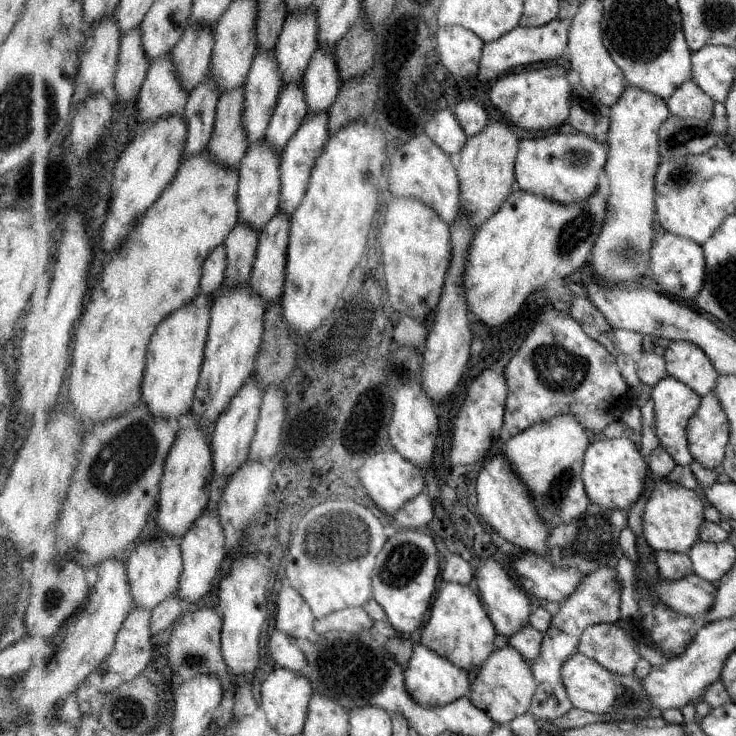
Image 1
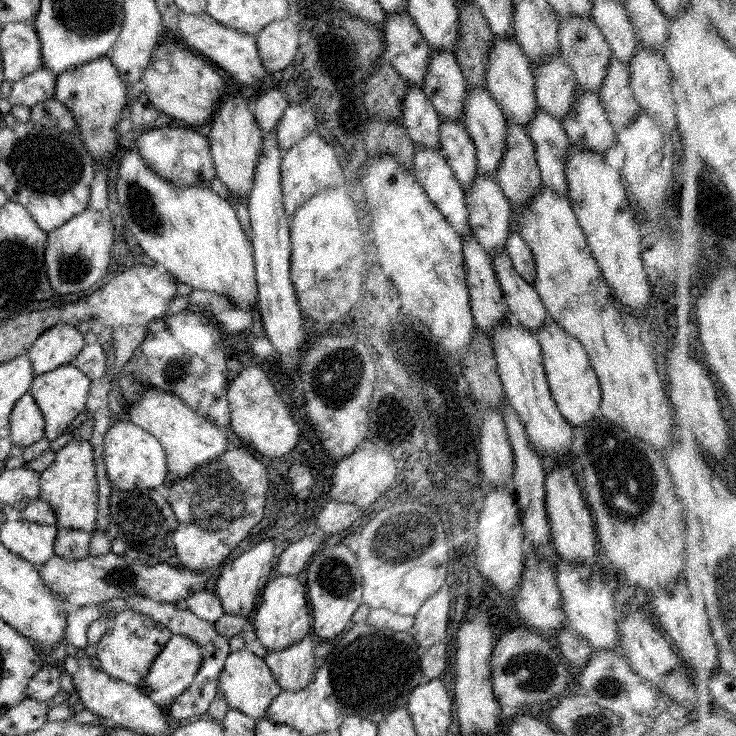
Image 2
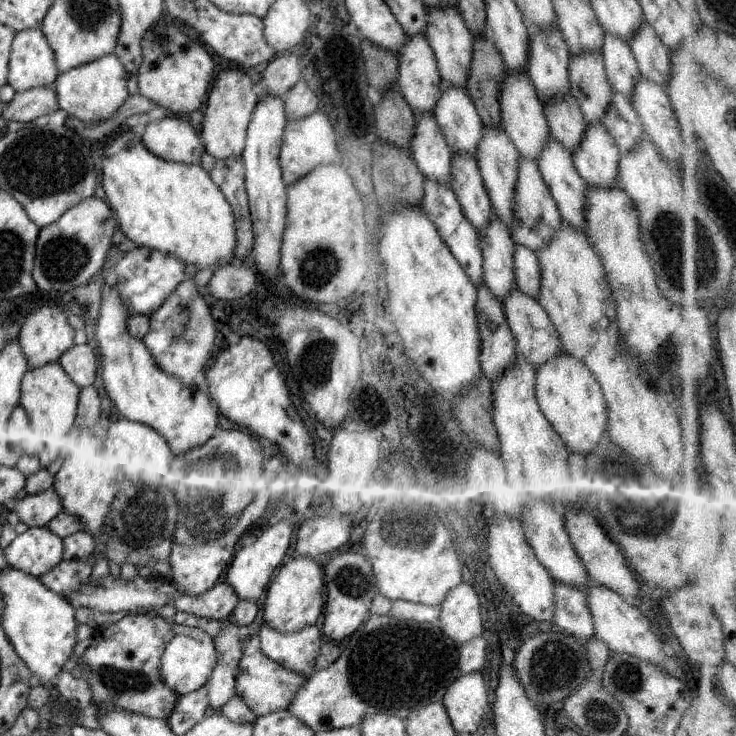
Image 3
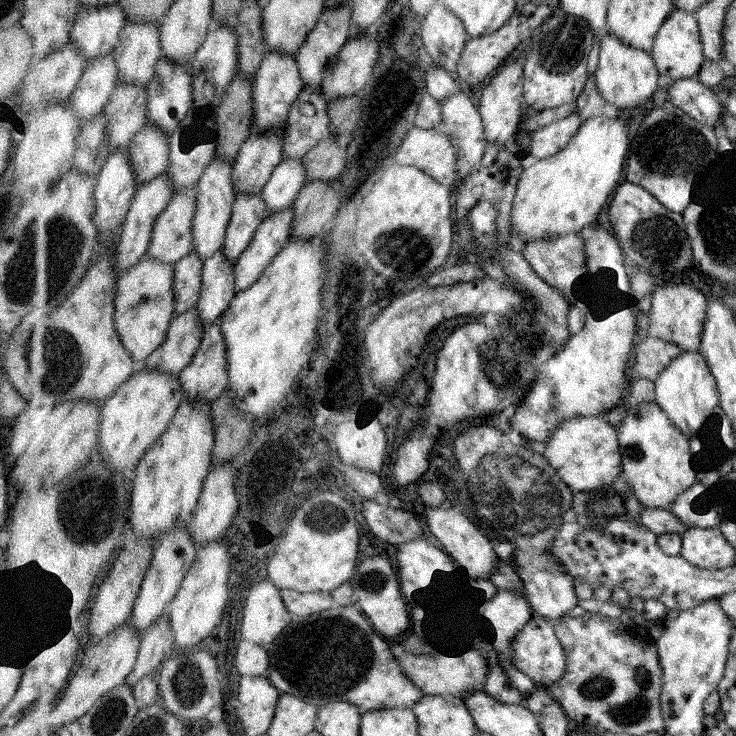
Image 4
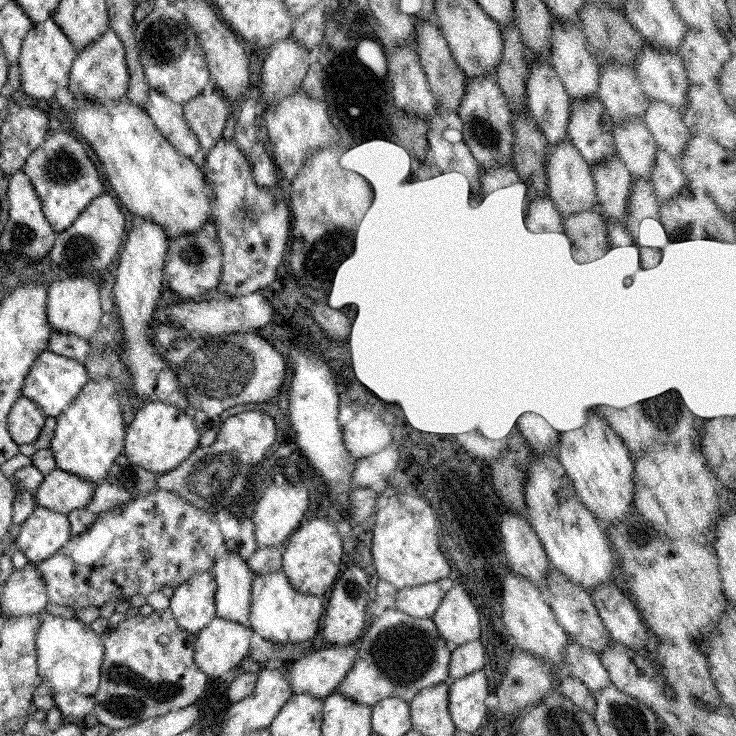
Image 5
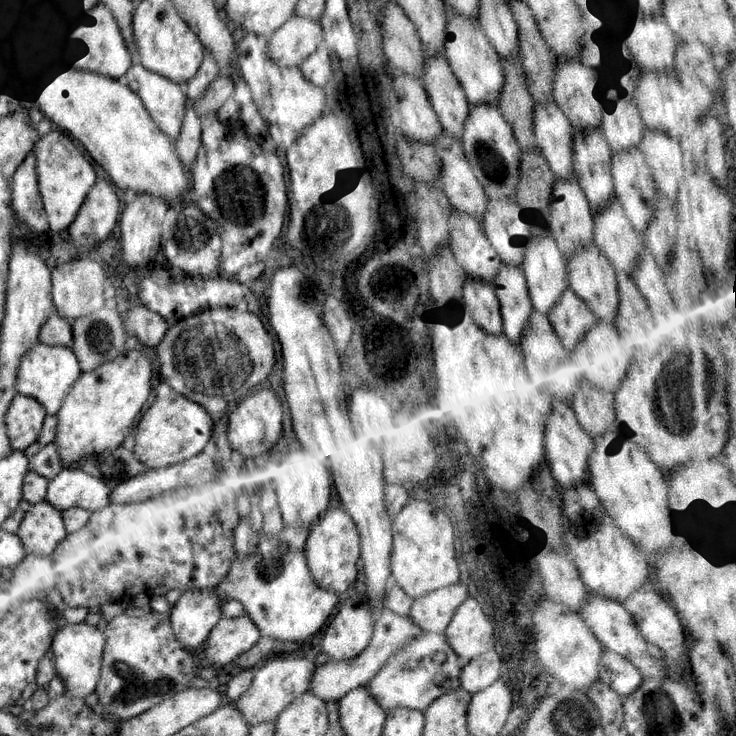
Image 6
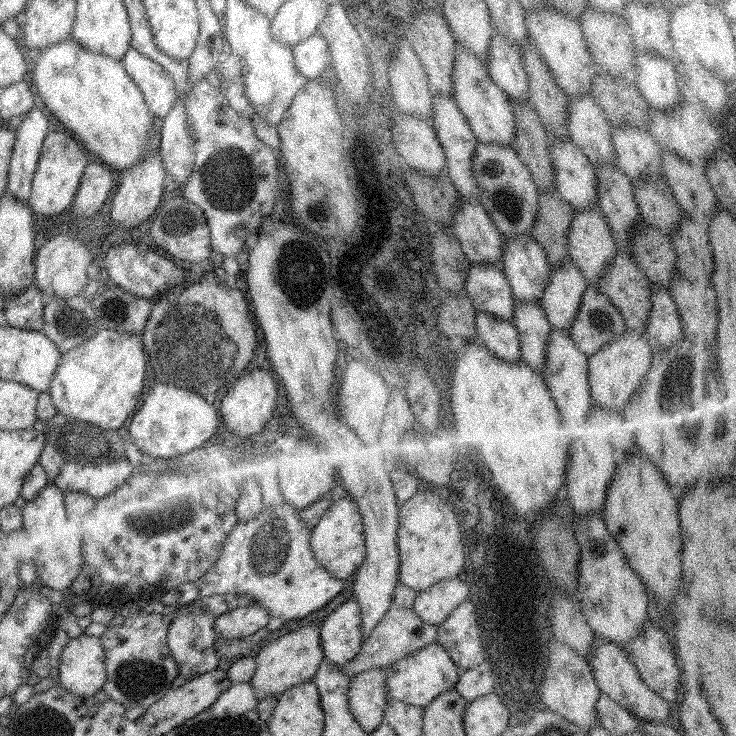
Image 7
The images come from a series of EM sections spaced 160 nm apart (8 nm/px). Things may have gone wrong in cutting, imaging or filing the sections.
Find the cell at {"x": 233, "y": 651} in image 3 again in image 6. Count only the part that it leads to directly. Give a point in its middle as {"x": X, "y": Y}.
{"x": 247, "y": 533}

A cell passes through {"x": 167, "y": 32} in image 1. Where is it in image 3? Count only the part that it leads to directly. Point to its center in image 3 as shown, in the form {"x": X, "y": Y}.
{"x": 589, "y": 87}

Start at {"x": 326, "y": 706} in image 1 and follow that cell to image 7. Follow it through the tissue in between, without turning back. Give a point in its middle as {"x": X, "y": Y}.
{"x": 443, "y": 724}

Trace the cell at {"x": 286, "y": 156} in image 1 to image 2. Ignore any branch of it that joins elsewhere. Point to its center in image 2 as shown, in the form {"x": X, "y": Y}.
{"x": 429, "y": 167}

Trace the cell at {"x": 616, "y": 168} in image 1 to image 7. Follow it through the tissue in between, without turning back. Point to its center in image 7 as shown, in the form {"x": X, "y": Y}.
{"x": 101, "y": 24}

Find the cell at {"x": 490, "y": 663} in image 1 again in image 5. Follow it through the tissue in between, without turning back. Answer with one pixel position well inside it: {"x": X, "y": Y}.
{"x": 318, "y": 674}

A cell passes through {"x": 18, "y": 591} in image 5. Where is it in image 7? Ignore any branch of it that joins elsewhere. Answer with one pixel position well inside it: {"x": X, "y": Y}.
{"x": 59, "y": 561}

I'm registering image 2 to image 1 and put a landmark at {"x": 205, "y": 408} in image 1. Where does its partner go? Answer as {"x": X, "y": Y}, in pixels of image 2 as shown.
{"x": 538, "y": 401}

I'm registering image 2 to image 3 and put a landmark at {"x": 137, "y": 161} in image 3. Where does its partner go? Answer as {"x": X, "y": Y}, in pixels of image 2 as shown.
{"x": 141, "y": 159}

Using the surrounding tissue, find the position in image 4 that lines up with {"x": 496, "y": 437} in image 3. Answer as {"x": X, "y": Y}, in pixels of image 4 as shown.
{"x": 223, "y": 425}

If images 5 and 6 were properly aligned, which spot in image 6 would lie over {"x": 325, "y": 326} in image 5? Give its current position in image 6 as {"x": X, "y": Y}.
{"x": 317, "y": 312}

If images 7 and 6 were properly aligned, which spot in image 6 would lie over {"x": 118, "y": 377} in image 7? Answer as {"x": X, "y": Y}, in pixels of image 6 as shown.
{"x": 130, "y": 382}

